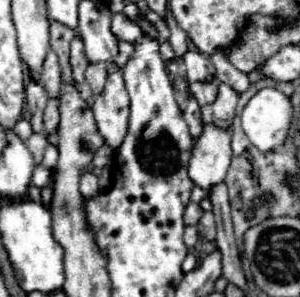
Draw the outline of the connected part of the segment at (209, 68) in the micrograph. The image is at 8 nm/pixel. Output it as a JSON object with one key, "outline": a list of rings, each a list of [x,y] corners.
{"outline":[[[187,51],[183,55],[185,73],[189,81],[213,81],[215,79],[215,67],[209,61],[207,55],[201,51]]]}

